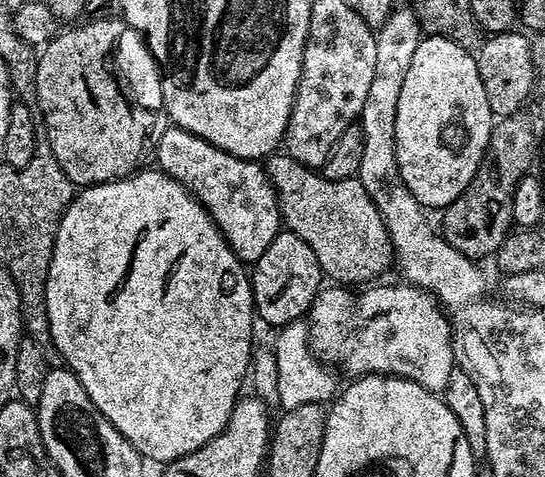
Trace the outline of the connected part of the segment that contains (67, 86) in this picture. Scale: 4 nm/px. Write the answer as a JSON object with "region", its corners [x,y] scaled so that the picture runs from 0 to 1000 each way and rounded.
{"region":[[[163,40],[154,48],[158,52],[149,52],[143,61],[127,61],[112,71],[106,67],[95,80],[99,86],[83,105],[73,105],[64,176],[64,208],[70,208],[77,233],[83,235],[79,270],[81,277],[83,270],[90,277],[88,319],[97,321],[101,333],[108,333],[108,350],[141,392],[187,388],[198,379],[218,379],[224,371],[242,371],[268,344],[266,327],[272,321],[275,327],[286,314],[299,275],[314,262],[301,235],[273,235],[246,224],[226,193],[224,180],[220,178],[222,187],[215,180],[218,170],[204,143],[204,122],[226,63],[224,46],[215,40]]]}

